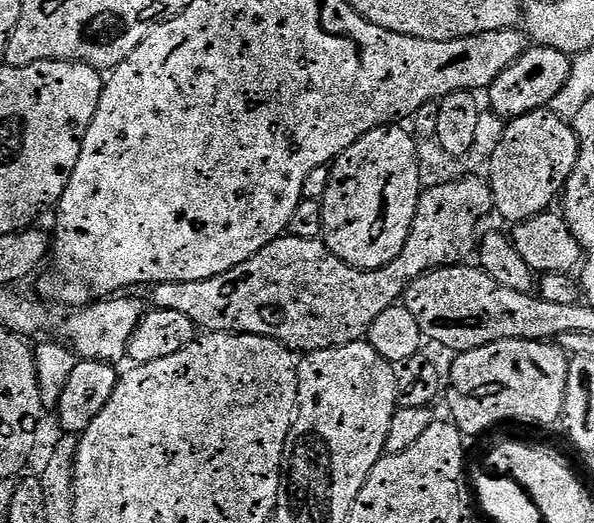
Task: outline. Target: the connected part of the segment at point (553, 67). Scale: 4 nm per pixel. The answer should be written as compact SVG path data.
M527 46L525 53L512 65L508 65L508 69L504 69L504 73L500 73L500 77L496 77L496 81L489 87L489 110L509 121L524 113L549 108L552 97L556 97L556 93L560 93L568 81L570 61L571 56L554 48Z

